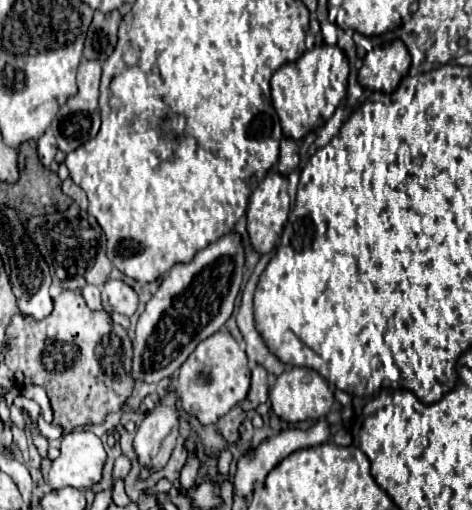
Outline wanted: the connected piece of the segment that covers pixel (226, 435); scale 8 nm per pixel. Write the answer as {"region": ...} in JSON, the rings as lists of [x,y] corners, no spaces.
{"region":[[[236,404],[230,412],[226,412],[226,414],[216,422],[216,432],[218,432],[228,444],[236,444],[238,438],[240,438],[238,428],[242,426],[244,418],[246,418],[246,412],[242,410],[240,404]]]}

